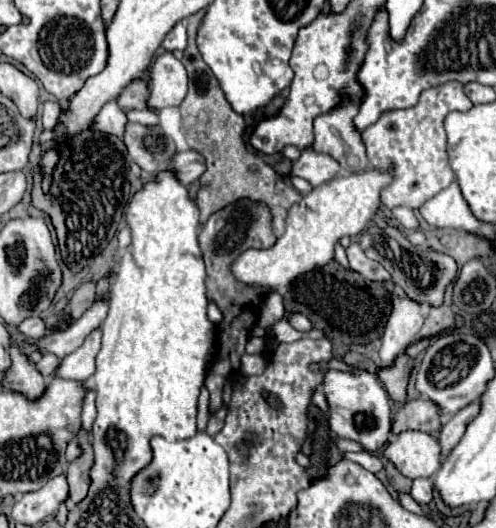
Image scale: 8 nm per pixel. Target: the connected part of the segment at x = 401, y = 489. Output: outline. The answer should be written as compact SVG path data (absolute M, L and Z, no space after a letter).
M384 463L384 469L386 469L386 477L388 477L388 483L398 491L398 493L408 493L410 487L412 487L412 481L404 475L400 475L392 463Z

